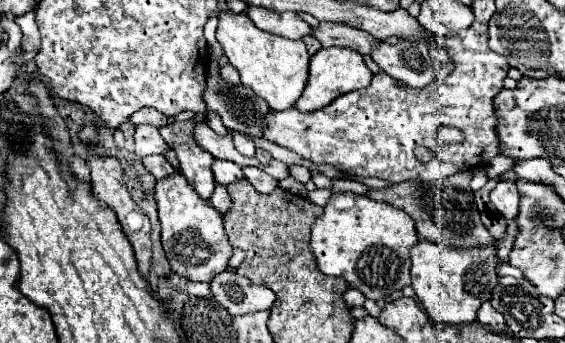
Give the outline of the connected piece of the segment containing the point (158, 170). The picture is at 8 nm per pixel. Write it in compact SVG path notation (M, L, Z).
M148 155L148 157L144 157L144 167L146 167L156 179L164 179L164 177L168 177L168 175L174 171L172 165L166 161L164 155Z

